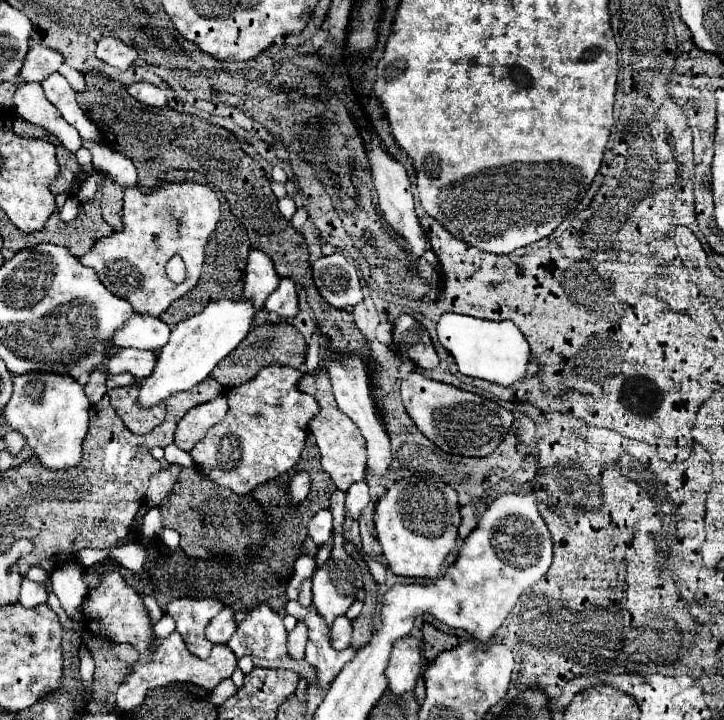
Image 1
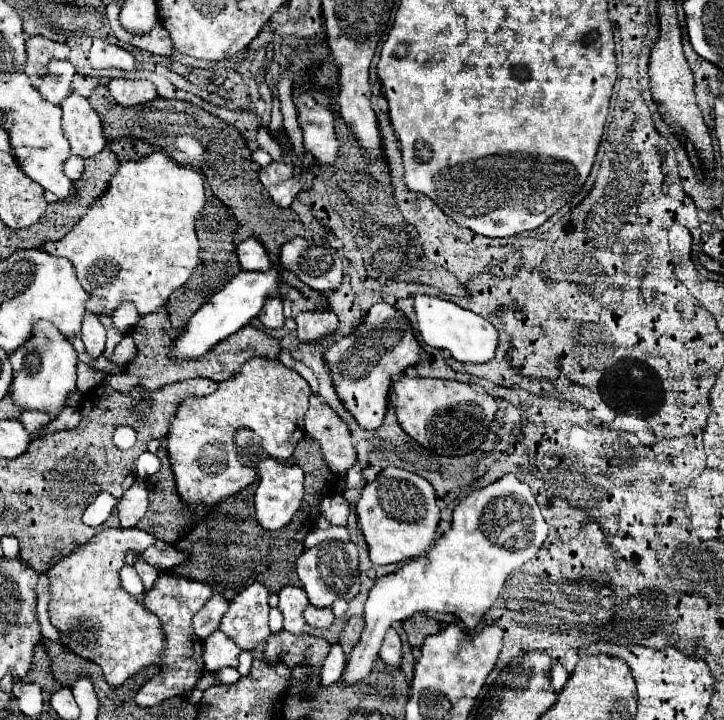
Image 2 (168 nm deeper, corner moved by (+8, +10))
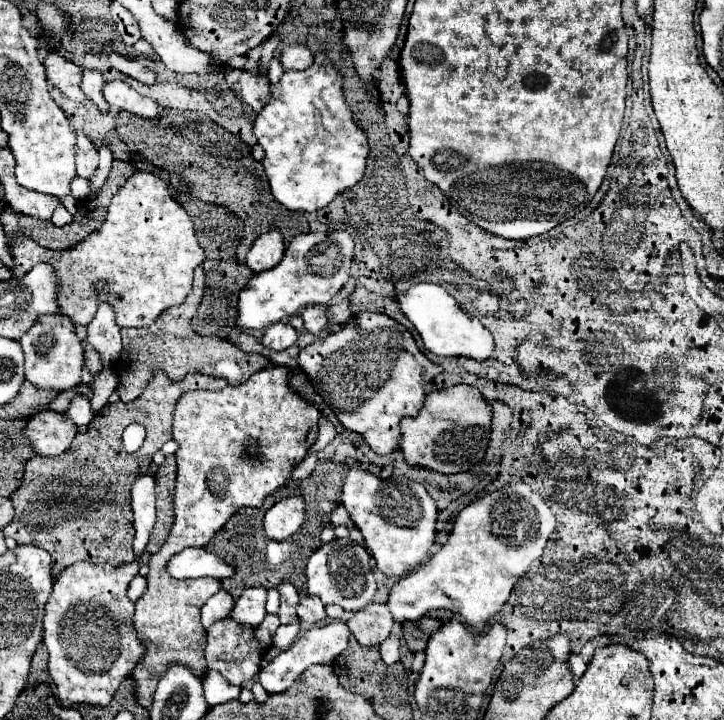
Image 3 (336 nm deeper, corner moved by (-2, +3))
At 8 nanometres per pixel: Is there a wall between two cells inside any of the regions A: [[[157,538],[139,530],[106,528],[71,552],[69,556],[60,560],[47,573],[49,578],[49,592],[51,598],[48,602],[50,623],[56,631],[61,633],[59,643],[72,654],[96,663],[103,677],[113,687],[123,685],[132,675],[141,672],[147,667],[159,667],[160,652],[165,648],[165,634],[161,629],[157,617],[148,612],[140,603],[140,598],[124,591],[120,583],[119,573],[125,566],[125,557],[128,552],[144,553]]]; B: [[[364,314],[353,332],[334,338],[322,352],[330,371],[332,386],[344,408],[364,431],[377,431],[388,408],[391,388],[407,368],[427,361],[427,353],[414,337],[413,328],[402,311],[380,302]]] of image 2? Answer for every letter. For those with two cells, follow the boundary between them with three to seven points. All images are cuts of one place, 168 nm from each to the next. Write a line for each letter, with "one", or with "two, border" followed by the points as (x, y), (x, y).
A: one
B: one

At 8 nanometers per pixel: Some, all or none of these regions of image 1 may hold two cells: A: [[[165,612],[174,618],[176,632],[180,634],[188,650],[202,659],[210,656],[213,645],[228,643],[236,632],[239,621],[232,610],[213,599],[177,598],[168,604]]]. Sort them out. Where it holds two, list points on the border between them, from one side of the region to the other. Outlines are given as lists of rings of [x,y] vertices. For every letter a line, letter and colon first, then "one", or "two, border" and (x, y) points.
A: two, border (225, 607), (207, 624), (204, 631), (205, 636), (213, 644)

